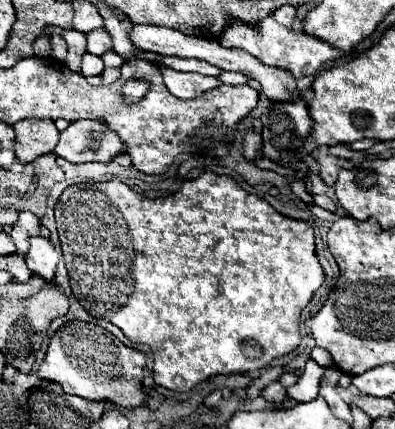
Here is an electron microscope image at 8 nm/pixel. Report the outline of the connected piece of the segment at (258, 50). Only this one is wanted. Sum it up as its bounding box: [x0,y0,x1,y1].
[218,16,342,78]

